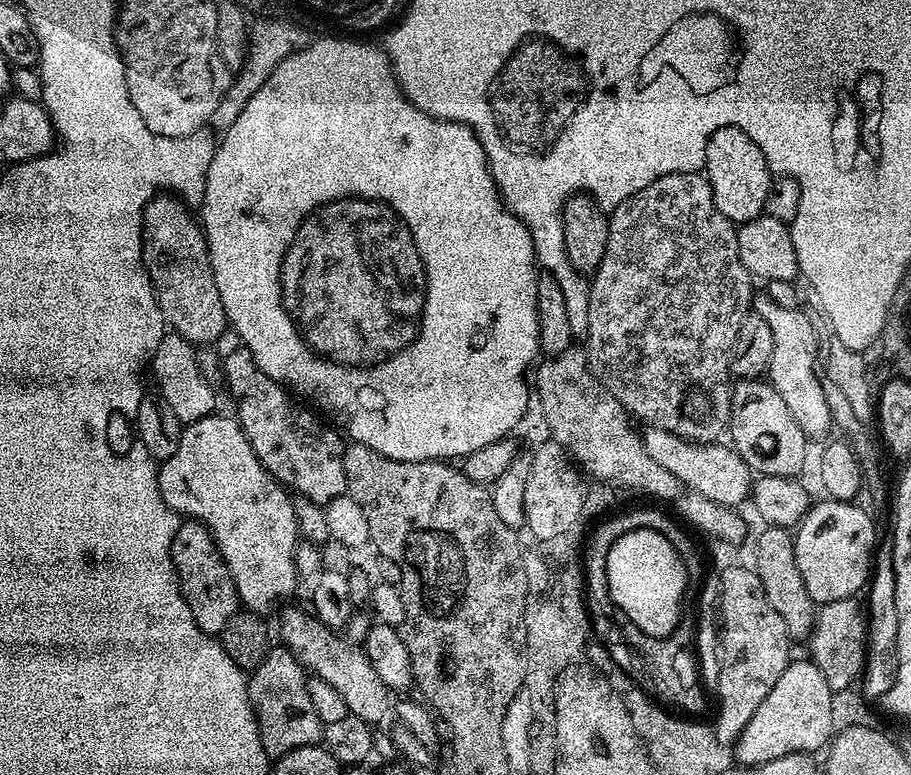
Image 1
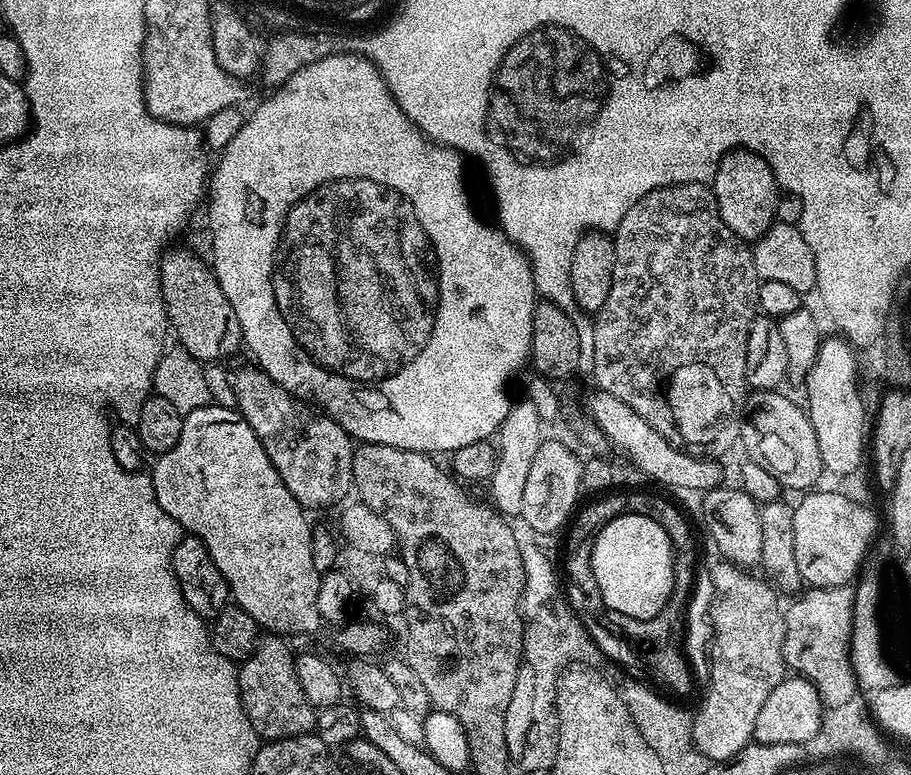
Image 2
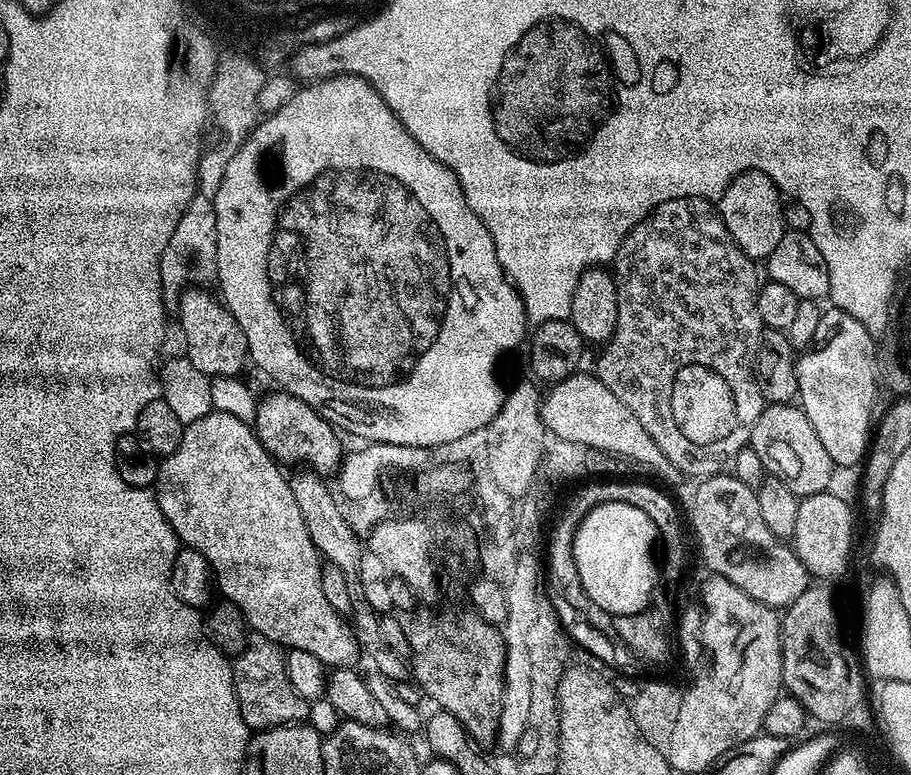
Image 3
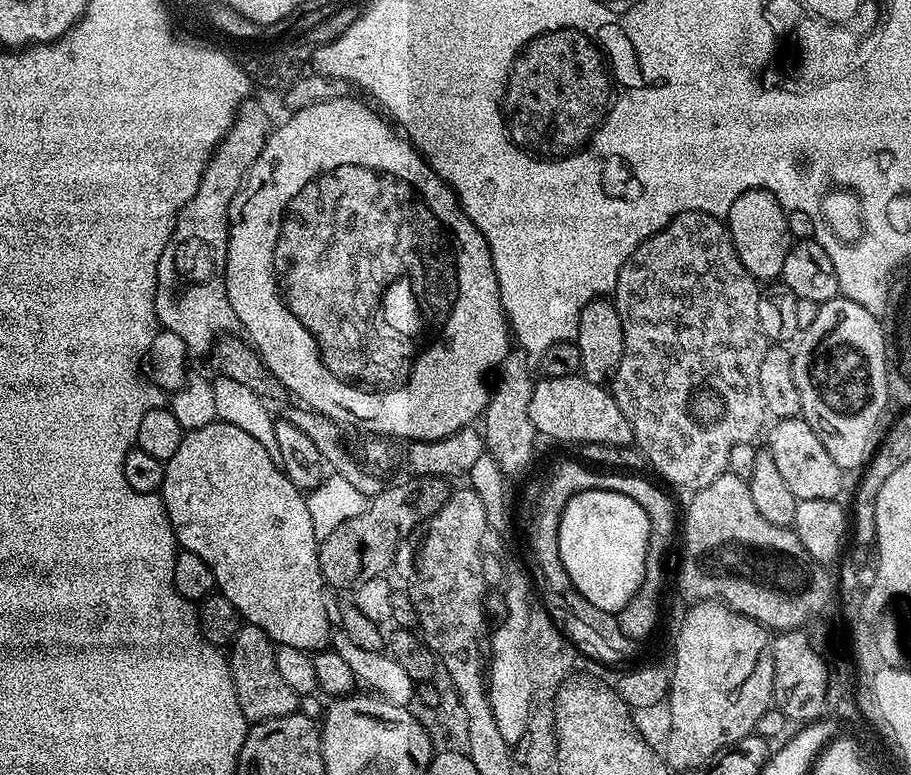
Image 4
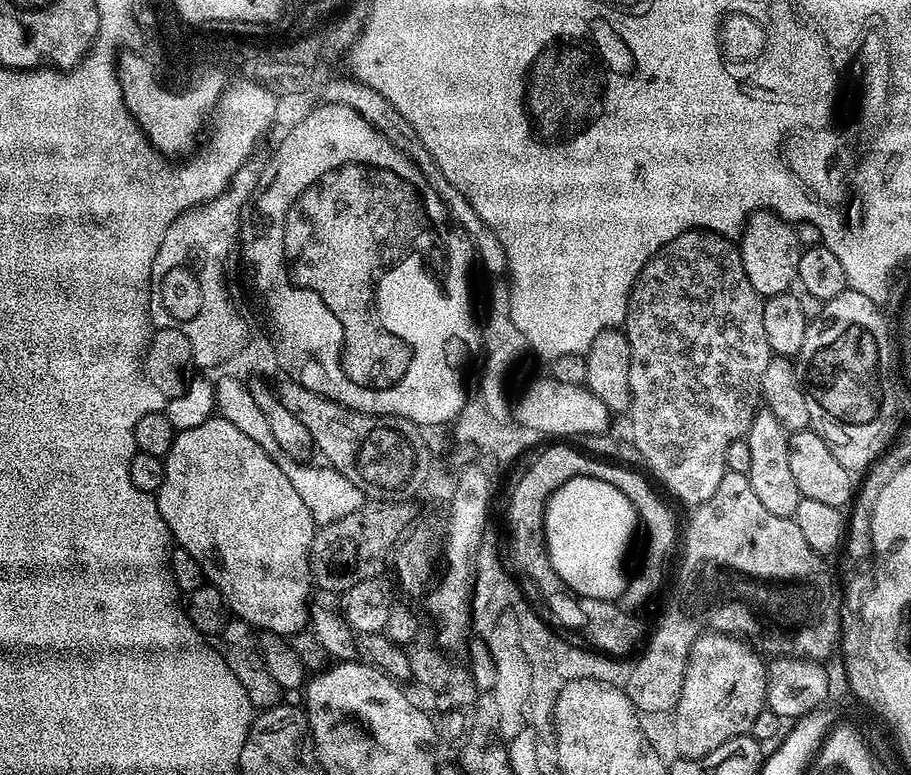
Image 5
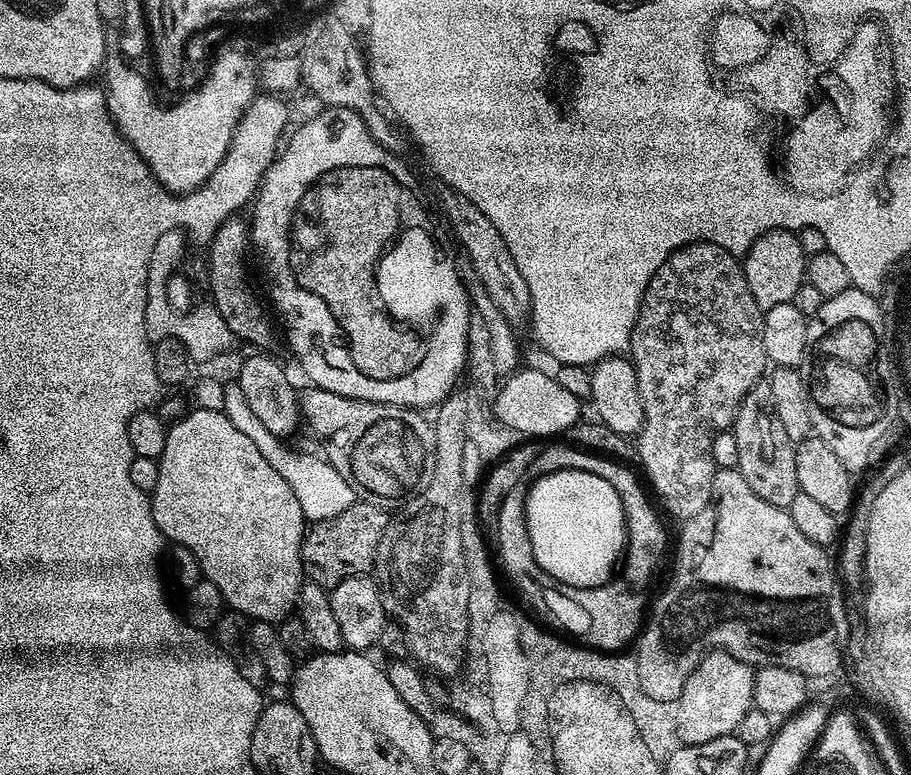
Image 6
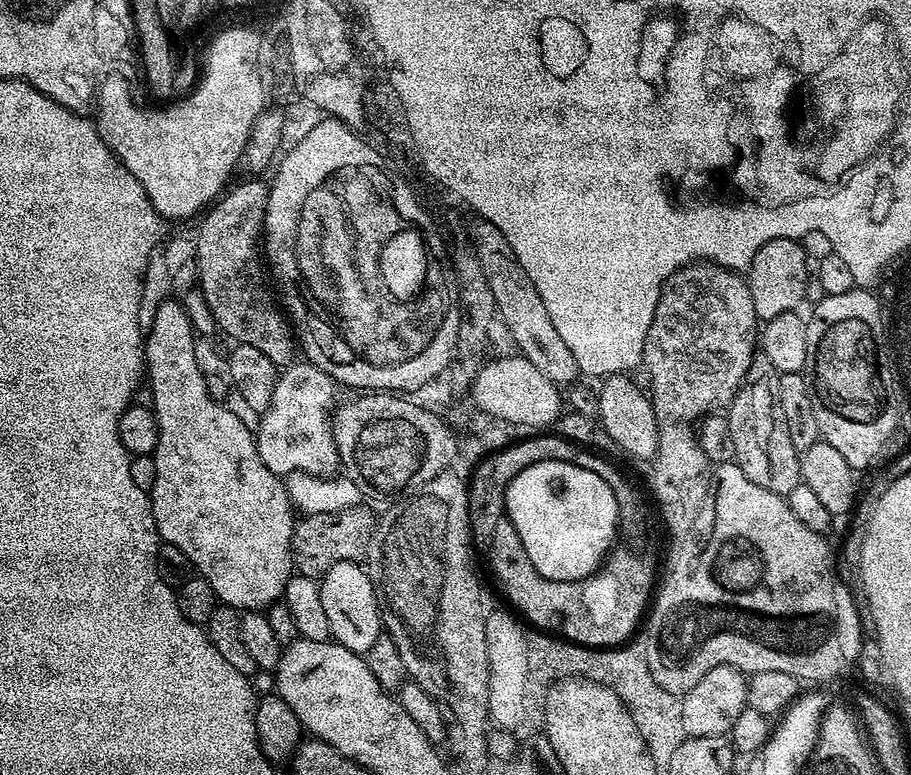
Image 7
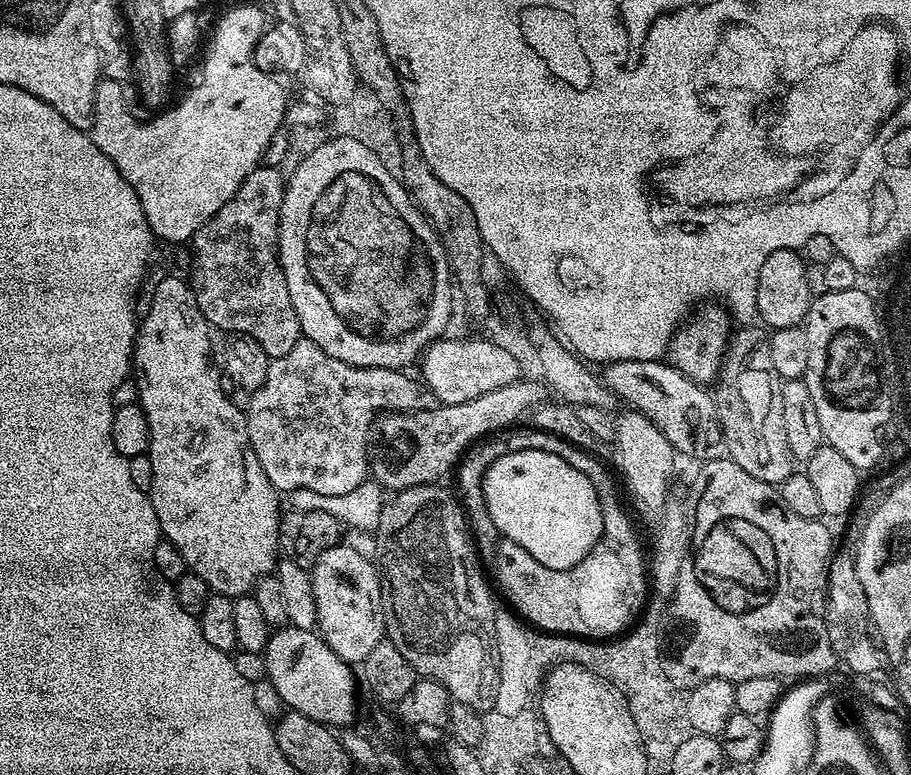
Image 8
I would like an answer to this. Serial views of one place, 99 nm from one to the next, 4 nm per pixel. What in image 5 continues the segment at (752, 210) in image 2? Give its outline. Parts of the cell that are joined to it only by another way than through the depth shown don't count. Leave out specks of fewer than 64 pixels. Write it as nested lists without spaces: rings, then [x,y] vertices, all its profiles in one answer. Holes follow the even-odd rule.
[[[757,210],[751,213],[738,237],[738,247],[742,266],[746,266],[746,278],[750,278],[750,286],[754,286],[761,298],[787,292],[797,283],[802,246],[796,237],[795,227],[775,211]]]

